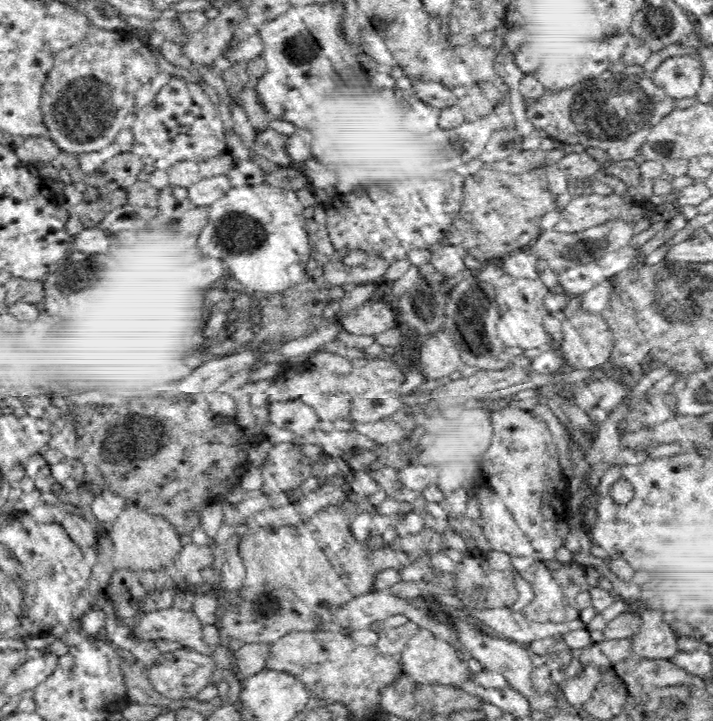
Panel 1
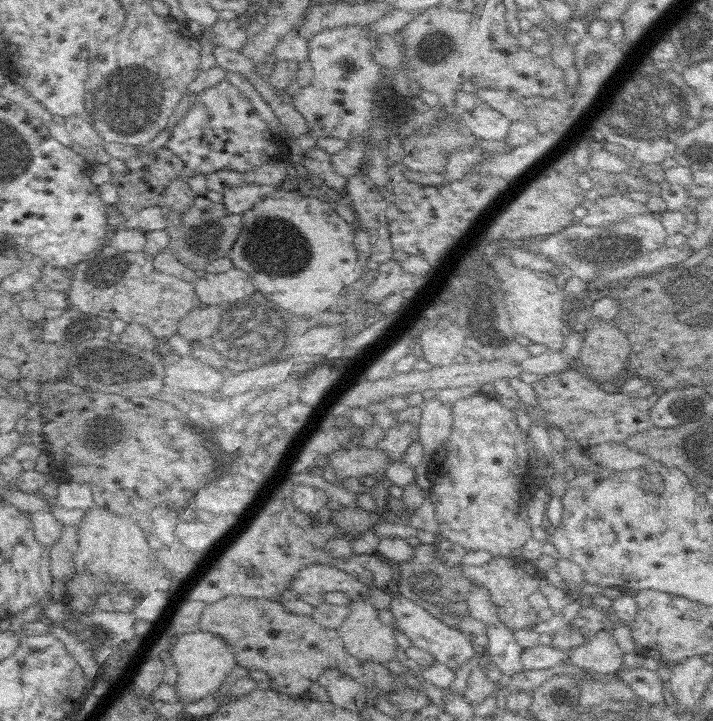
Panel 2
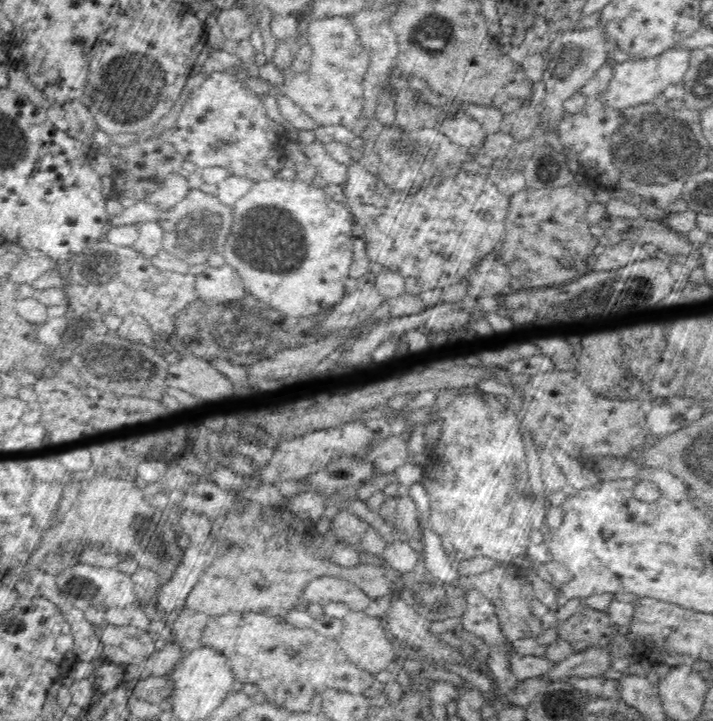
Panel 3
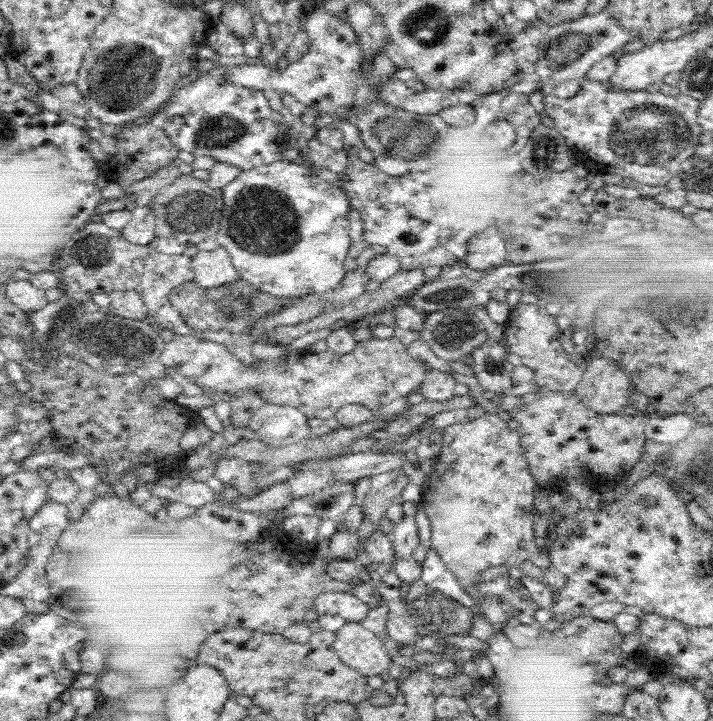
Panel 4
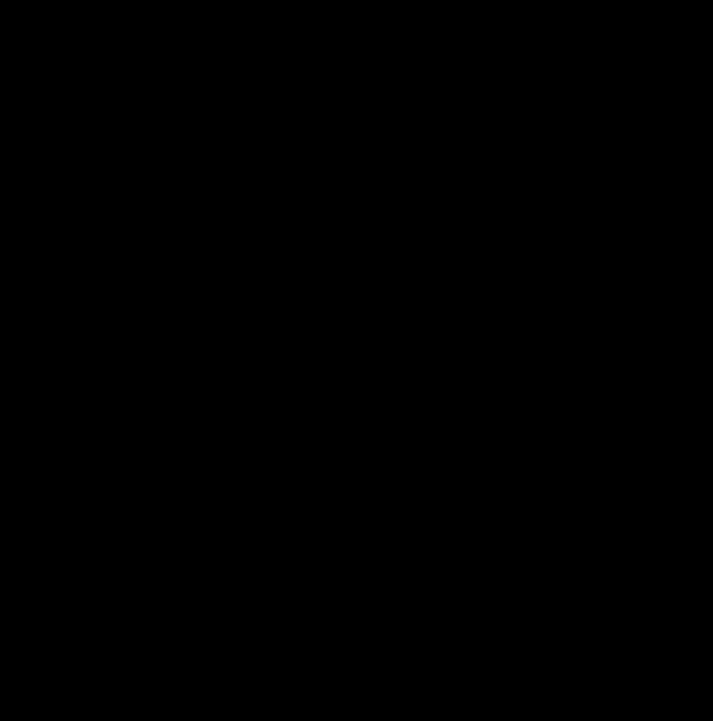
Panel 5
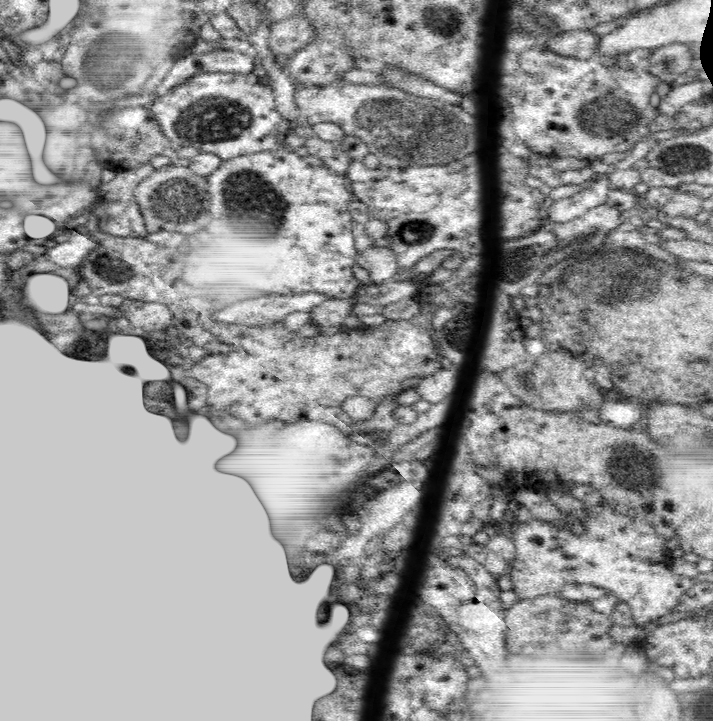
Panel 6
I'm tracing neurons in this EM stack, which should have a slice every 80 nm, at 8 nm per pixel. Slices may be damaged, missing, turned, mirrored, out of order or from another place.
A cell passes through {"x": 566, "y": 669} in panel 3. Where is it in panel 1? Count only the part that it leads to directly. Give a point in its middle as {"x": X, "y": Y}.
{"x": 655, "y": 639}

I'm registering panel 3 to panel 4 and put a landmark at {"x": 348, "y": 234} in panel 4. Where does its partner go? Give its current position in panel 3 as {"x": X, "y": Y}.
{"x": 351, "y": 252}

